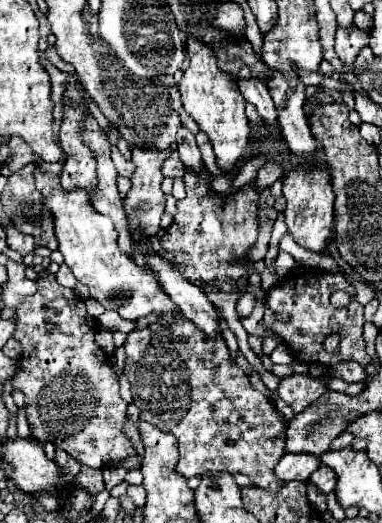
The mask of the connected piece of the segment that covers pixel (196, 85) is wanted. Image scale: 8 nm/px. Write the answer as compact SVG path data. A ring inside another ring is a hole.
M190 35L190 39L186 41L186 53L190 57L190 67L184 71L178 83L178 89L182 93L182 105L194 117L198 127L210 137L216 153L216 163L228 173L240 163L250 147L250 123L244 115L246 101L238 91L238 83L234 81L234 77L222 71L218 63L214 63L214 51L208 43Z

